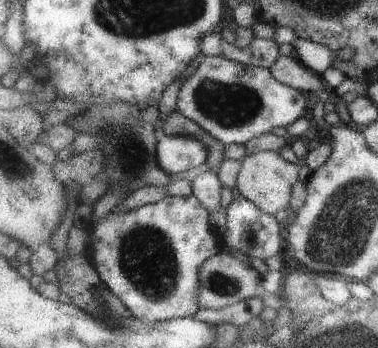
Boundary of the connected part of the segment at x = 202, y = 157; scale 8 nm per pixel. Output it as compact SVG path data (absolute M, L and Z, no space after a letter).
M165 135L158 144L159 169L169 175L194 173L211 158L209 147L195 137L169 137Z

